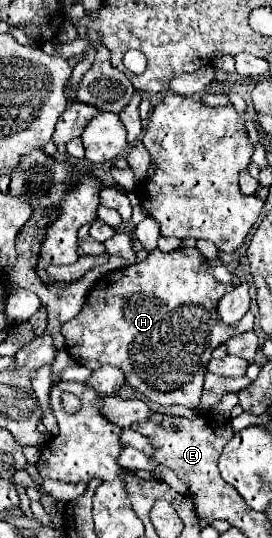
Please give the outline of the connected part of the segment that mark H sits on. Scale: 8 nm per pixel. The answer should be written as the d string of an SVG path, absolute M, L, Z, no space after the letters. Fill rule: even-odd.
M153 249L147 259L139 261L139 263L135 263L135 265L131 265L131 267L115 269L115 271L103 275L103 277L95 283L95 287L93 287L93 289L89 291L89 295L87 295L87 301L85 301L83 309L79 311L79 317L63 323L61 333L63 333L63 337L65 337L65 349L67 349L67 353L69 353L77 363L81 363L81 365L85 365L85 367L89 367L89 369L93 369L93 371L101 369L103 365L113 365L113 367L121 369L123 375L125 375L125 385L129 385L131 389L139 391L141 395L145 395L149 401L153 401L153 403L157 403L157 405L183 405L183 407L195 409L195 407L199 405L199 399L201 399L201 393L203 393L203 379L205 379L205 373L207 373L207 365L209 365L209 361L211 361L211 353L213 353L219 345L223 345L227 339L239 335L239 333L237 333L237 327L225 325L225 323L221 321L219 313L217 313L217 303L219 303L219 299L221 299L229 289L233 289L233 287L227 287L227 285L215 281L215 277L211 275L211 267L209 267L209 265L205 263L205 259L197 253L197 249L177 249L177 251L169 251L169 253L163 253L161 249Z

